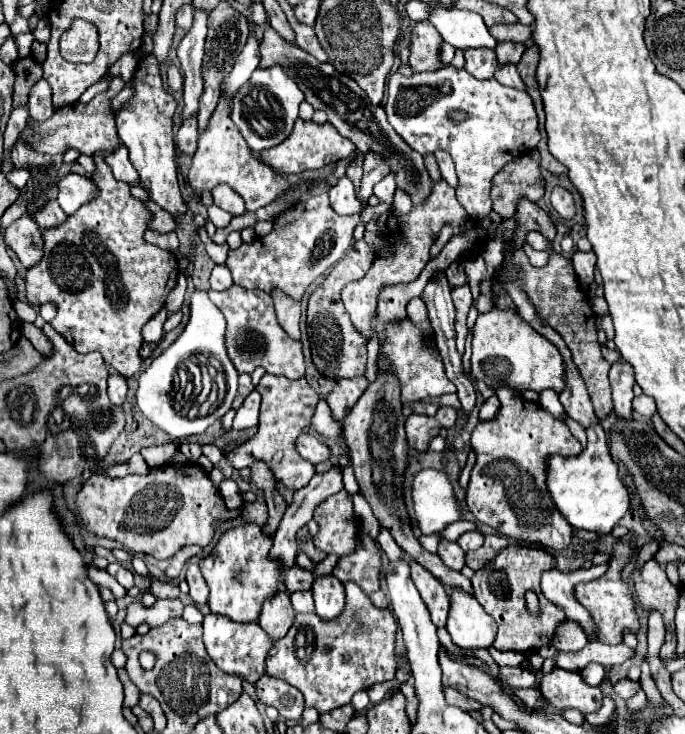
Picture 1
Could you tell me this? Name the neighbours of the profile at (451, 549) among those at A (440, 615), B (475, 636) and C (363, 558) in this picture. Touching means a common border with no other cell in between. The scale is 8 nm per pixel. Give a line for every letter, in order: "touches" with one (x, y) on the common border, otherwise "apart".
A: apart
B: apart
C: apart

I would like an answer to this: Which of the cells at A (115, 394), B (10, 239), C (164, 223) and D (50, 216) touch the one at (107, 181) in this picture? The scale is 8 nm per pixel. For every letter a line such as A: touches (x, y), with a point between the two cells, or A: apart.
A: touches (120, 374)
B: touches (40, 255)
C: touches (148, 212)
D: touches (60, 224)

